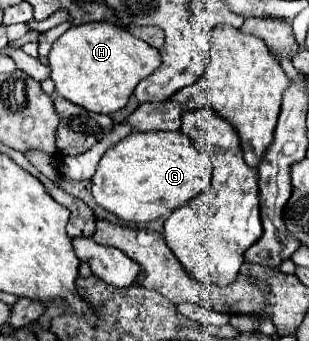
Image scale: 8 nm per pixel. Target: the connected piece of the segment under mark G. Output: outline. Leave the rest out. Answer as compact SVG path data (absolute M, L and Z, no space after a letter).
M131 132L111 146L93 176L93 198L123 222L153 222L207 190L211 166L181 132Z

